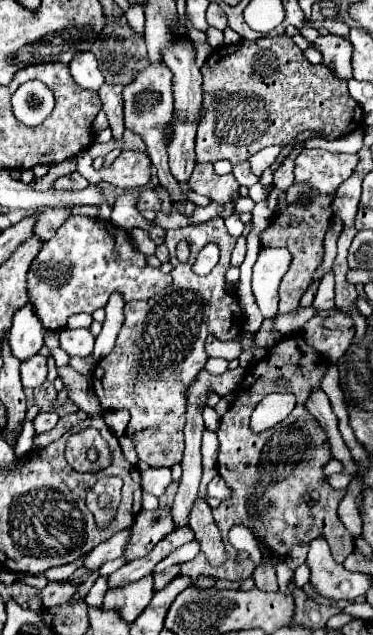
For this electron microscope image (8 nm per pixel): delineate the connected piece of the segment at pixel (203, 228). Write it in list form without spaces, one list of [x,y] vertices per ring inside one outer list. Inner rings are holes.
[[[206,221],[202,225],[190,225],[174,231],[166,231],[166,247],[172,263],[172,287],[146,301],[126,303],[124,327],[118,335],[116,347],[94,369],[92,385],[104,409],[128,409],[130,423],[126,435],[134,441],[138,453],[146,453],[150,467],[172,467],[182,459],[184,451],[184,413],[186,397],[184,389],[196,379],[198,371],[206,363],[204,341],[208,333],[214,333],[220,341],[236,339],[244,327],[240,303],[226,287],[226,269],[230,267],[230,255],[234,249],[234,237],[228,233],[224,221]],[[180,239],[188,239],[192,255],[188,263],[178,263],[174,247]],[[206,243],[216,243],[220,249],[218,265],[204,277],[192,271],[192,259]]]

